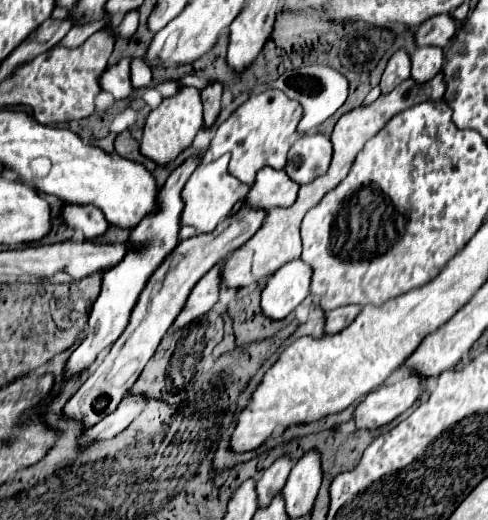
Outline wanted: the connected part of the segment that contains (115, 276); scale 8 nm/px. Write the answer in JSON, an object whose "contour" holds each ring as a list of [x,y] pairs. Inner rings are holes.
{"contour":[[[193,155],[189,159],[185,159],[165,181],[165,185],[159,189],[157,193],[157,213],[149,213],[149,217],[141,219],[141,225],[137,225],[137,229],[131,229],[129,233],[129,245],[145,245],[145,249],[129,249],[129,253],[123,257],[121,263],[117,263],[113,269],[105,271],[103,275],[103,285],[101,285],[101,293],[97,297],[97,301],[93,303],[93,309],[89,313],[89,331],[87,337],[83,339],[83,343],[73,351],[73,355],[67,361],[67,377],[91,367],[95,363],[95,359],[99,357],[99,353],[103,349],[107,349],[127,327],[129,323],[129,315],[133,311],[133,305],[137,303],[137,297],[141,295],[143,287],[147,285],[149,277],[153,275],[153,269],[157,269],[157,265],[161,265],[161,261],[177,247],[177,237],[179,237],[179,229],[181,229],[181,209],[183,209],[183,201],[181,201],[181,189],[185,187],[185,181],[191,177],[191,173],[199,167],[201,163],[201,155]]]}

